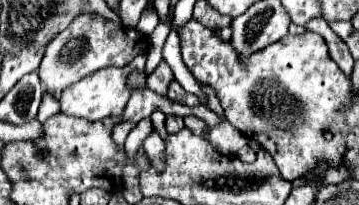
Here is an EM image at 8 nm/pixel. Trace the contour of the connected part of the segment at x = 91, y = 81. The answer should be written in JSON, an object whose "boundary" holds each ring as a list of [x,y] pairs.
{"boundary":[[[139,54],[129,66],[125,68],[103,68],[95,74],[89,74],[87,78],[79,80],[77,84],[69,86],[67,90],[61,92],[61,98],[59,98],[59,104],[61,104],[61,112],[67,114],[67,116],[79,116],[79,118],[85,118],[85,120],[103,120],[107,116],[121,116],[131,92],[129,88],[125,86],[125,76],[131,72],[131,70],[143,70],[145,68],[145,60],[147,56],[145,54]]]}

